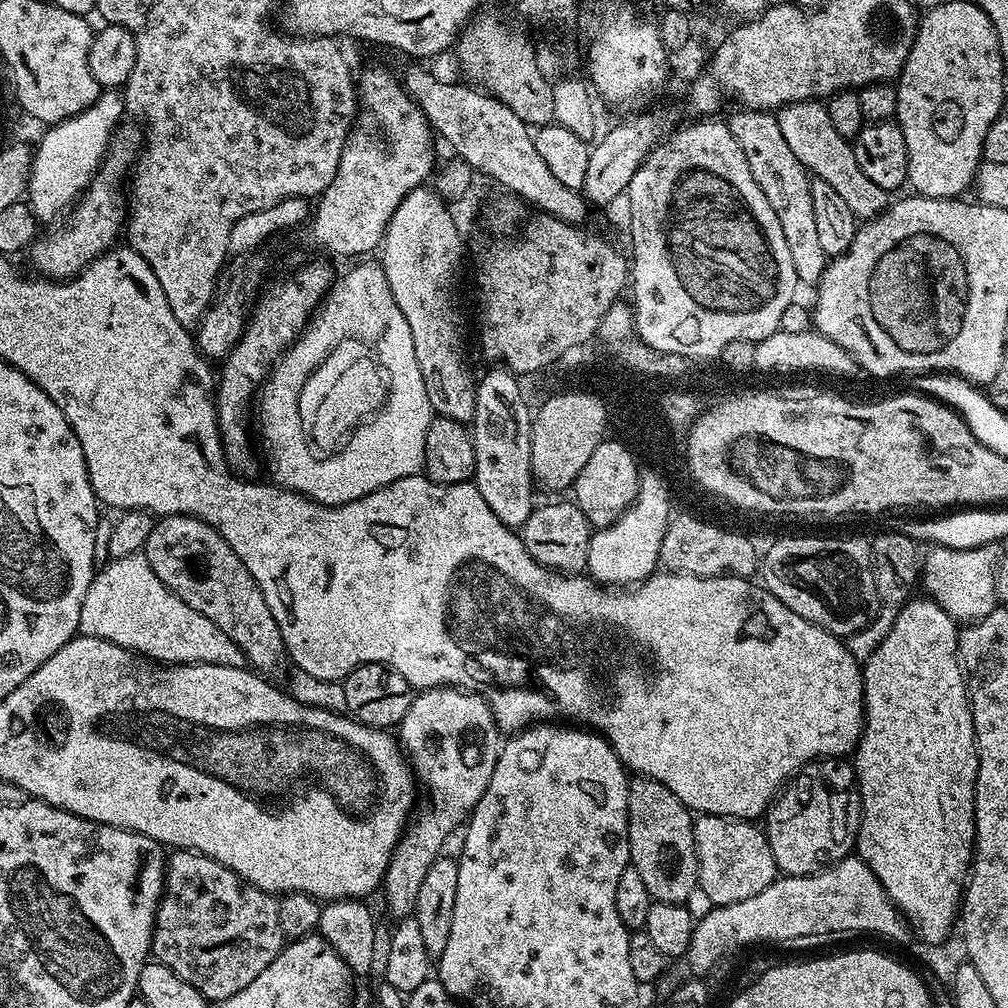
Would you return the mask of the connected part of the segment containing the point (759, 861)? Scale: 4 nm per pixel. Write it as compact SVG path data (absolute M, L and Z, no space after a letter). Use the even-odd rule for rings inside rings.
M700 814L694 820L694 846L696 847L696 861L698 862L698 878L700 883L698 885L699 891L704 891L704 896L712 906L719 906L721 904L733 904L734 902L746 902L746 898L754 898L754 894L762 894L762 890L766 890L766 886L770 886L778 879L778 869L774 862L774 854L770 850L770 842L767 835L763 831L756 829L757 825L750 820L733 820L731 816L710 816L707 814Z

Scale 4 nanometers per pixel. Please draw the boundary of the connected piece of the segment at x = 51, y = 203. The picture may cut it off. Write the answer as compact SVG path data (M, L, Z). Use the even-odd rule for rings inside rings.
M104 90L86 110L51 125L45 131L48 133L34 148L32 173L28 176L26 189L27 203L32 205L37 221L54 220L60 215L63 217L83 196L104 163L117 131L116 123L125 112L123 95L116 90Z

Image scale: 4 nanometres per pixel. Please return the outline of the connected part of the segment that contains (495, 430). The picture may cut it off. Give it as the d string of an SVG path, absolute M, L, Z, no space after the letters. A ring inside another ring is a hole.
M492 366L476 385L476 413L470 421L472 445L476 451L474 483L478 494L486 498L486 506L498 514L500 521L513 530L523 529L534 507L532 501L532 417L524 392L515 375L507 367Z

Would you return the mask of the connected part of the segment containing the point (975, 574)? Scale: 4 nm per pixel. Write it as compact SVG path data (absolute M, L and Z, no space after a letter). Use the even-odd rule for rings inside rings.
M932 546L922 560L922 588L927 595L957 622L975 622L998 606L996 595L996 548L948 549Z

